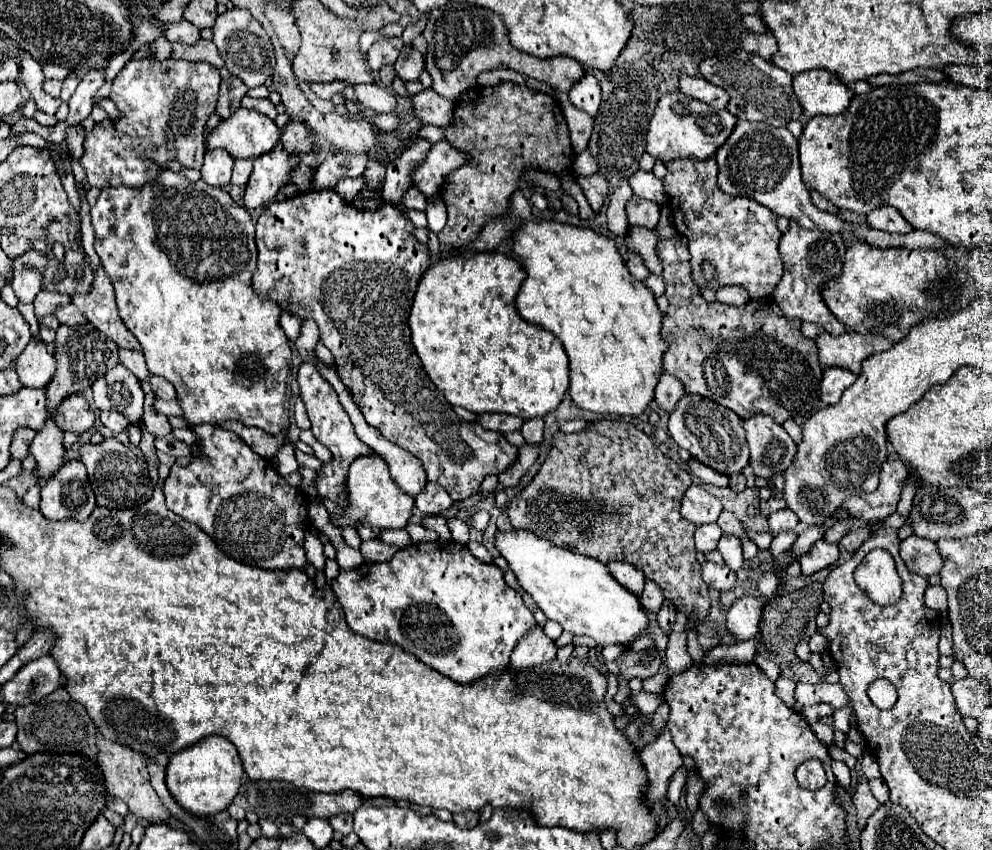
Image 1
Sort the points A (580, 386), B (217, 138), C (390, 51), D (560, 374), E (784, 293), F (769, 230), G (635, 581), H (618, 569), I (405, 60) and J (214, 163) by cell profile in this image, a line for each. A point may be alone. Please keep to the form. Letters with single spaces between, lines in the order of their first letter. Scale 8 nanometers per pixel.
A
B
C
D
E
F
G H
I
J

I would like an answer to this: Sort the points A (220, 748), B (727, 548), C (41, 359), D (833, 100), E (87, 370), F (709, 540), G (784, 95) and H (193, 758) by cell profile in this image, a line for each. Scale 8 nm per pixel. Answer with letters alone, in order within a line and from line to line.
A H
B
C
D
E
F
G

